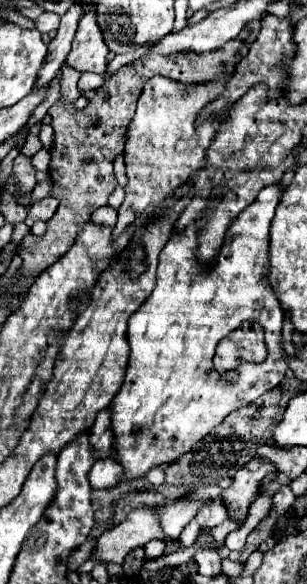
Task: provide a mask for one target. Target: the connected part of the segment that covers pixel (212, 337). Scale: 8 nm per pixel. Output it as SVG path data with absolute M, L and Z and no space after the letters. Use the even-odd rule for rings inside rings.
M272 184L272 186L262 188L260 194L258 194L258 198L256 198L256 202L254 202L252 206L248 206L246 210L242 210L242 212L238 214L238 218L234 218L234 222L228 226L224 244L222 244L222 248L218 250L216 260L210 262L210 264L202 264L202 262L198 260L198 254L196 254L196 252L198 252L198 238L200 238L200 234L198 234L198 222L192 222L190 226L186 226L186 228L180 230L180 232L174 230L174 232L172 232L172 238L170 238L168 244L162 248L160 258L158 258L158 276L156 276L158 282L156 282L156 288L154 288L152 294L146 298L146 302L136 310L136 314L132 314L132 318L128 320L128 332L126 332L126 336L128 336L128 342L130 342L130 360L128 360L124 384L122 384L120 392L118 392L118 394L114 396L114 400L112 400L112 430L114 430L114 436L116 436L116 446L114 446L114 448L116 448L116 452L118 452L118 454L116 454L116 460L124 466L124 472L126 472L126 478L128 478L128 480L146 476L146 472L148 472L150 468L158 466L158 464L170 464L170 462L178 460L178 458L180 458L184 452L188 452L198 440L202 440L204 436L208 436L208 434L212 432L212 428L214 428L216 424L220 424L230 412L234 412L234 410L238 410L238 408L254 402L254 400L256 400L258 396L262 396L266 390L278 386L278 384L282 382L282 378L286 376L286 372L288 372L288 366L286 366L286 360L284 360L286 352L284 352L282 340L280 340L280 338L282 338L284 310L282 310L280 302L276 300L270 284L266 282L266 272L268 272L268 270L266 270L266 268L268 268L268 266L266 266L266 264L268 264L268 242L270 242L270 234L268 234L268 232L270 232L270 222L272 222L272 218L274 218L274 210L276 210L280 198L282 198L282 188L280 188L280 184ZM246 320L260 322L260 326L264 328L266 346L268 346L268 358L266 358L266 362L262 362L262 364L242 364L242 366L238 366L238 368L234 368L234 370L230 370L230 372L224 372L224 374L216 372L216 370L214 370L214 364L212 364L212 358L214 358L214 352L216 352L218 342L220 342L222 338L226 338L234 328L238 328L238 326L240 326L242 322L246 322Z

